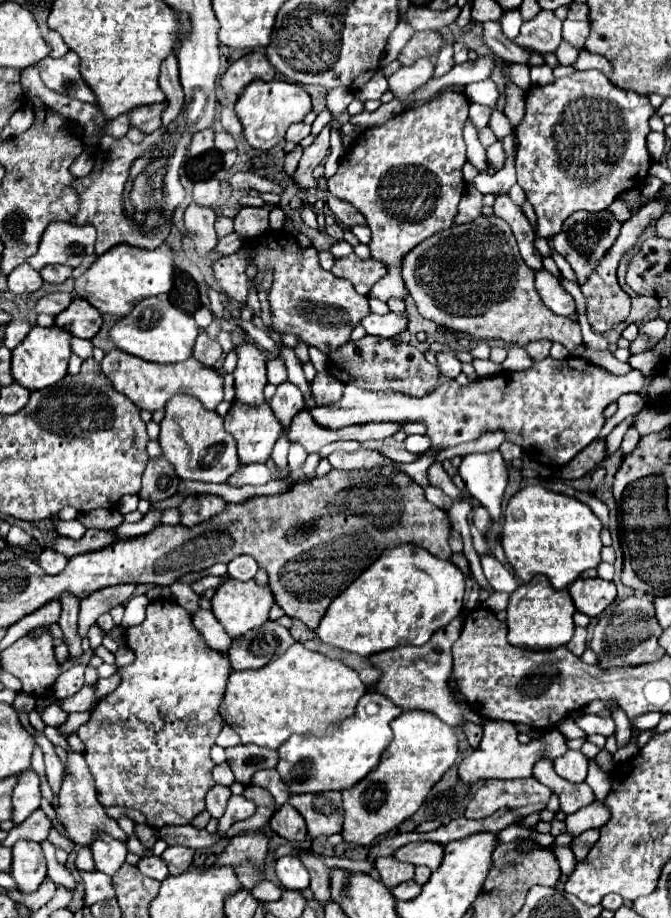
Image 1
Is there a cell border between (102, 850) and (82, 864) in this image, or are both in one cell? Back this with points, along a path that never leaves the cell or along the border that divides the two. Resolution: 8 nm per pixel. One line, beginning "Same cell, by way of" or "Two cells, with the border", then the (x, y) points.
Two cells, with the border (90, 847), (91, 852), (93, 853), (93, 860), (95, 863), (95, 868), (97, 868), (97, 871)

